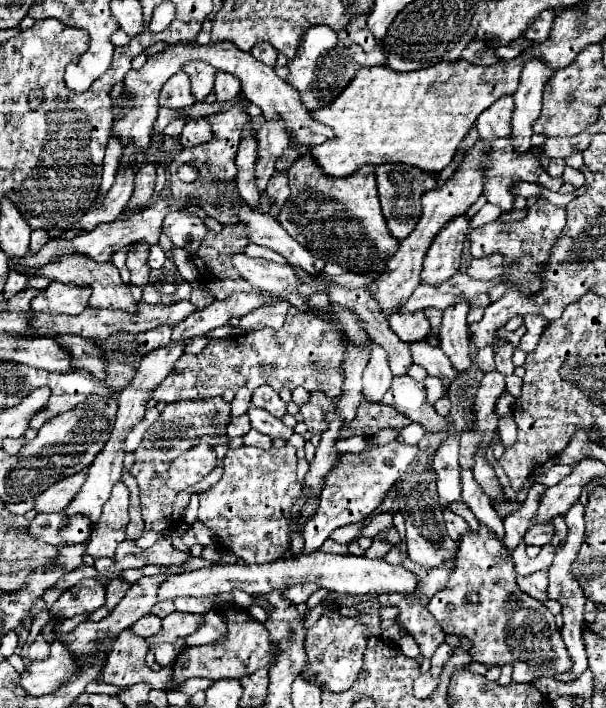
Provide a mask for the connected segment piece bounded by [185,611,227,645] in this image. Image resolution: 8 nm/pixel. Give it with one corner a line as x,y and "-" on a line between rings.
211,611
203,615
203,625
195,633
185,637
185,643
187,645
207,645
211,641
217,641
225,633
227,633
227,625
223,617
217,611

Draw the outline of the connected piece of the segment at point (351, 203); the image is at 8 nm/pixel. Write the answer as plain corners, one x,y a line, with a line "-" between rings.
303,153
289,167
289,189
291,195
279,213
279,223
285,227
285,231
293,239
297,239
305,249
309,249
315,257
327,263
339,263
341,267
357,273
371,273
373,281
377,281
391,255
399,249
399,241
393,239
387,231
387,223
381,213
375,187
375,165
363,165
349,177
327,177
323,169
315,165
315,159
309,153

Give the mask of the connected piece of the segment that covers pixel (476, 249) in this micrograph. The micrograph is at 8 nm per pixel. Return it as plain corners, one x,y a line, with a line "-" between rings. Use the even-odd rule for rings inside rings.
539,197
535,205
527,209
525,219
515,223
501,223
493,221
483,227
477,227
471,231
471,255
473,257
487,257
491,253
503,255
503,266
505,269
511,265
511,261
519,261
519,270
509,275
509,287
515,287
525,297
533,297
543,289
543,277
541,273
549,267
549,251
553,243
557,241
559,233
565,227
565,209
549,203
547,199
-
543,269
543,271
541,271

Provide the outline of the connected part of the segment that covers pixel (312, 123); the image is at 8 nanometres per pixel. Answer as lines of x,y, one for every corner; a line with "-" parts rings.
217,41
217,43
207,43
207,45
197,45
197,43
195,45
179,43
179,45
183,45
187,49
187,59
199,59
199,61
211,63
219,71
227,71
227,73
237,75
241,79
241,93
245,95
245,99
259,105
263,109
263,117
267,121
283,119
287,135
289,135
293,145
303,147
303,149
311,149
311,145
321,145
323,141
335,137
330,127
321,125
311,117
307,107
301,103
299,93
287,81
277,77
273,67
257,61
251,53
245,53
245,51
237,49
235,45
231,45
231,41

